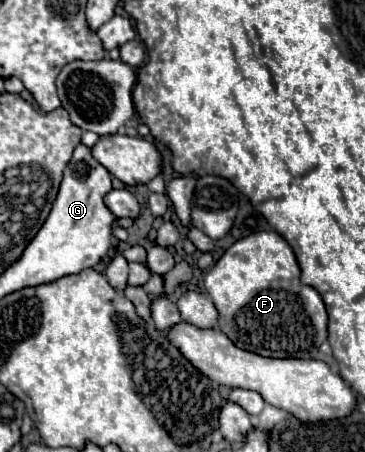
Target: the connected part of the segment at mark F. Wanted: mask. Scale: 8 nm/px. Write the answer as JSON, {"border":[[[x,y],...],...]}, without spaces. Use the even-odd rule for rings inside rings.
{"border":[[[256,231],[244,239],[238,239],[206,273],[204,287],[220,311],[218,329],[240,349],[264,357],[314,359],[320,345],[326,341],[328,315],[322,297],[314,287],[300,281],[300,267],[296,263],[294,251],[276,231]]]}

